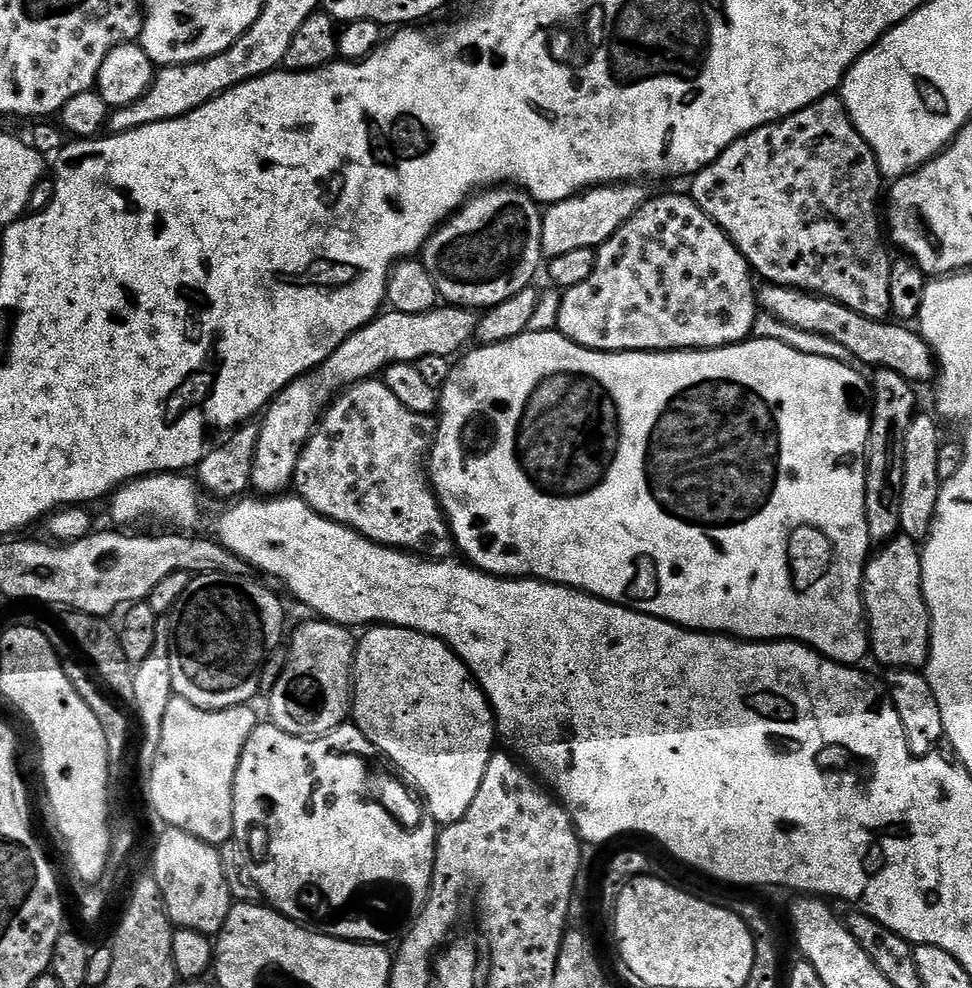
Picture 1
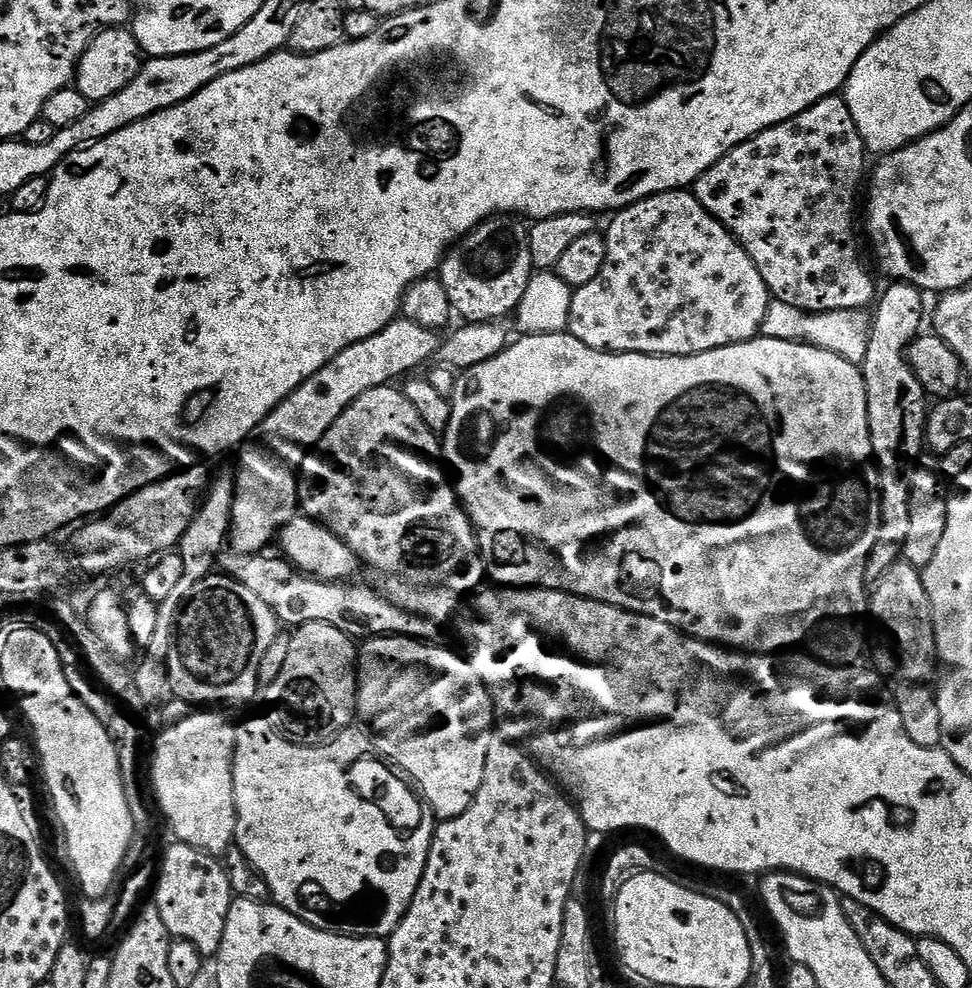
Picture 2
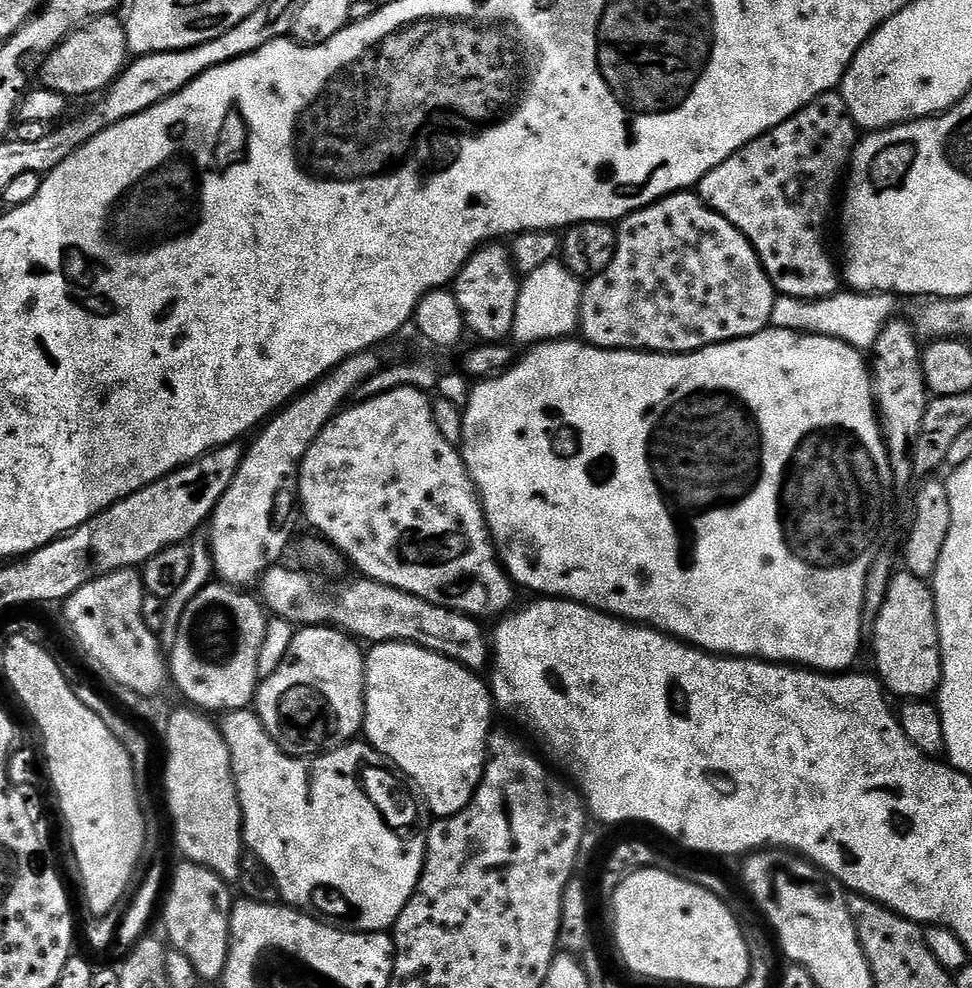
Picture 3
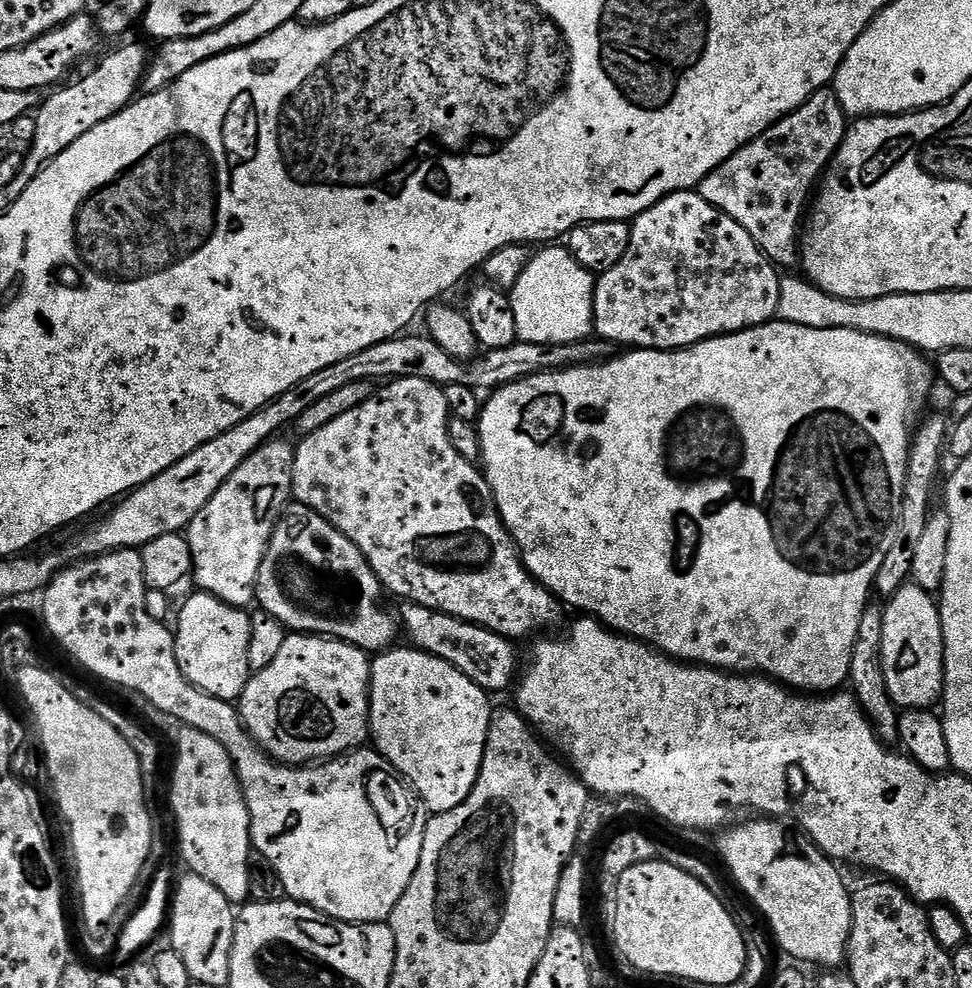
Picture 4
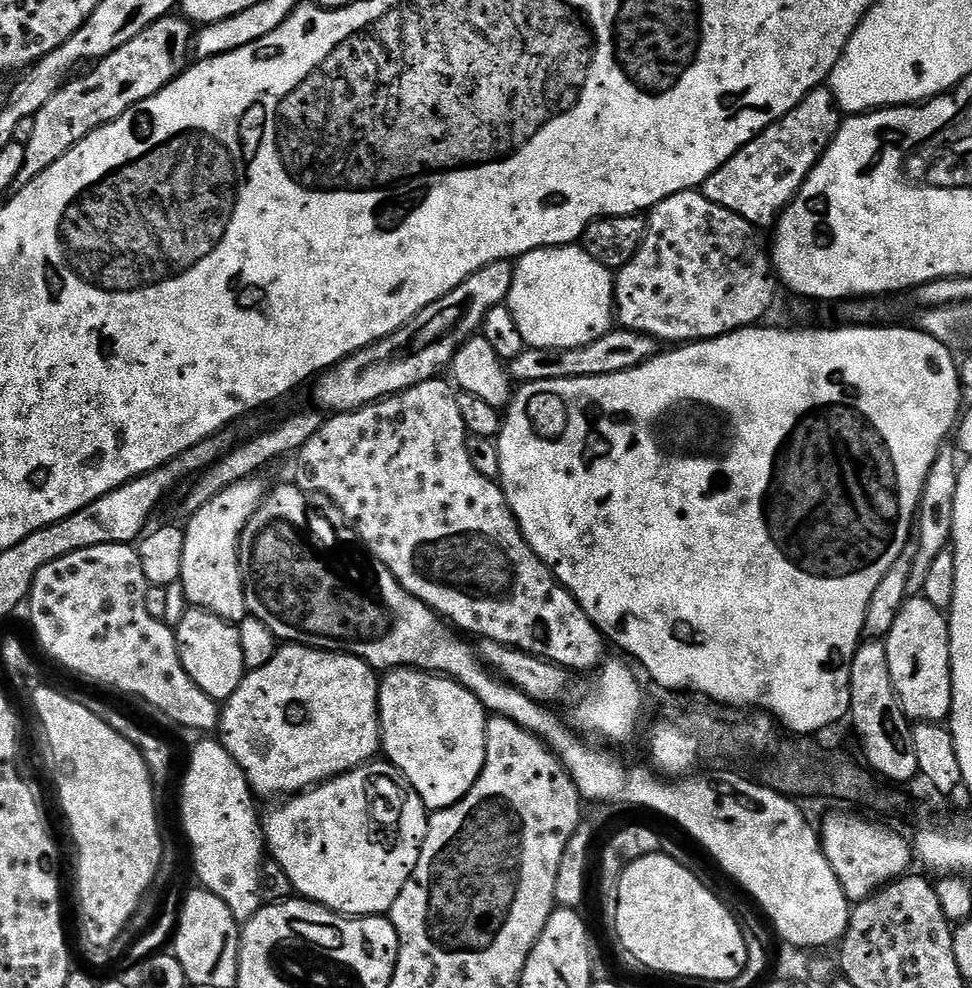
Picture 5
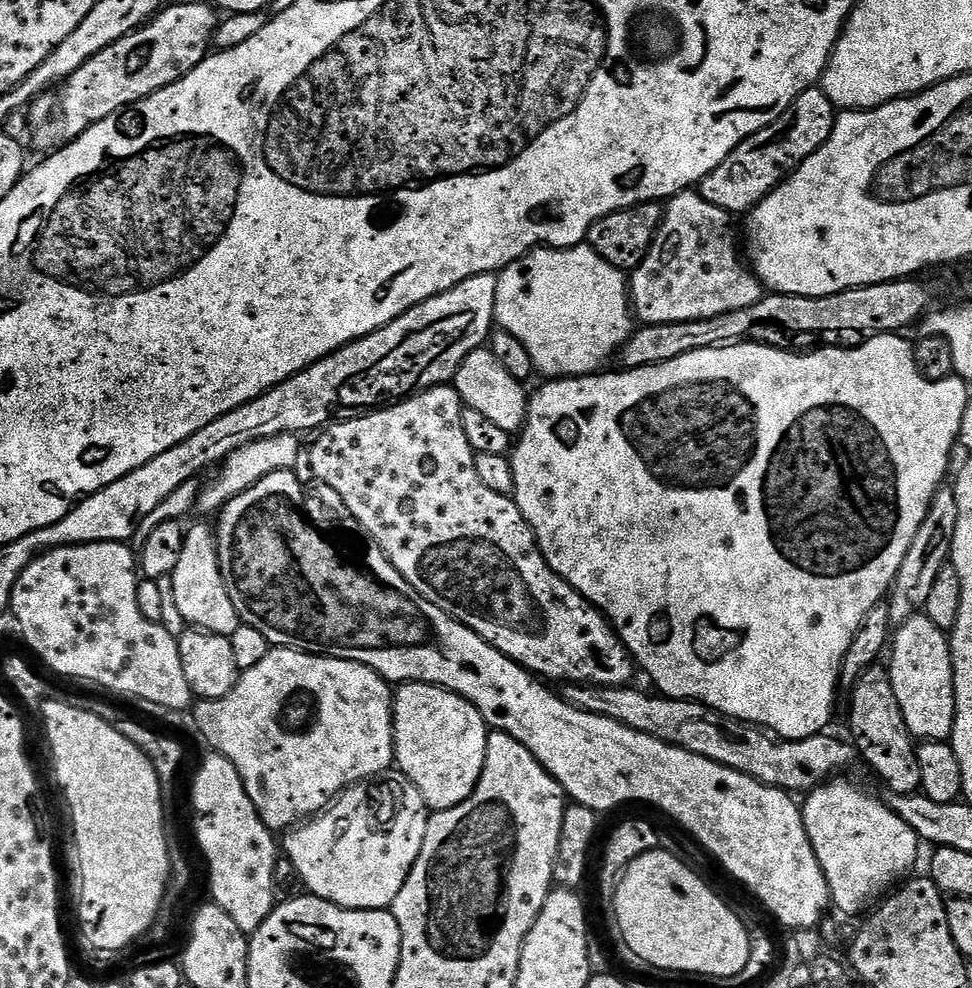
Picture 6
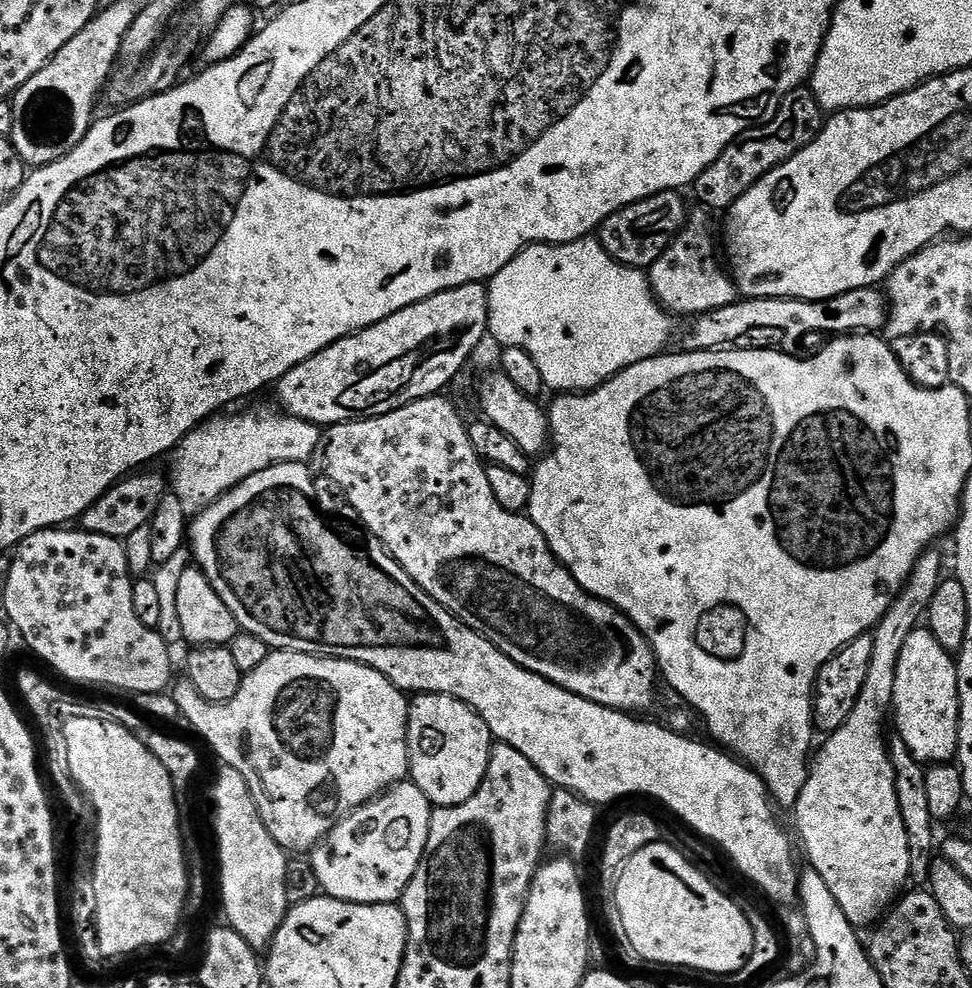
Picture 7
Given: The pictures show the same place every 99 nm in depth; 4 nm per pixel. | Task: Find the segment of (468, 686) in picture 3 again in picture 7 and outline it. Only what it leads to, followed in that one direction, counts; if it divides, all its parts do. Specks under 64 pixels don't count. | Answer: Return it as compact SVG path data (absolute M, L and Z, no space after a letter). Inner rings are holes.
M425 692L411 697L408 705L408 771L411 783L426 794L428 801L437 808L449 808L466 802L478 790L486 774L488 759L492 753L494 737L486 722L470 706L458 698L446 694Z

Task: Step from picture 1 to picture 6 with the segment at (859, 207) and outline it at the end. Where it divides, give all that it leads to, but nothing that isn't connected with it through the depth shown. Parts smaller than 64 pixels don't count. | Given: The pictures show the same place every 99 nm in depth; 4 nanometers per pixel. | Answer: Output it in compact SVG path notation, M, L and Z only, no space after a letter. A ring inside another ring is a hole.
M813 86L800 92L798 98L770 126L758 130L758 134L747 136L726 159L710 174L700 179L698 191L706 202L733 214L751 213L774 191L783 180L787 180L799 164L806 162L810 154L817 152L830 138L838 109L824 92L823 87Z

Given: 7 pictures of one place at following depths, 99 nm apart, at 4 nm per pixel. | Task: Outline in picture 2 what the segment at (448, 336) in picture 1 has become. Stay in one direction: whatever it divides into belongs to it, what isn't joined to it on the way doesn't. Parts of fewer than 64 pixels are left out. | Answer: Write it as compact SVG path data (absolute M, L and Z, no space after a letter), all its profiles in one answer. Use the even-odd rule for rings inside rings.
M397 318L386 325L381 332L342 350L318 374L304 380L288 397L276 407L270 415L252 433L250 439L239 449L240 468L236 473L236 497L232 507L232 528L230 531L230 548L233 552L263 553L268 543L277 539L278 533L285 524L296 519L298 515L298 501L300 498L299 471L304 465L304 459L308 457L316 443L334 426L334 422L353 402L362 394L366 394L371 388L382 388L407 377L418 370L422 364L427 365L435 357L440 349L442 339L439 331L418 326L418 322Z

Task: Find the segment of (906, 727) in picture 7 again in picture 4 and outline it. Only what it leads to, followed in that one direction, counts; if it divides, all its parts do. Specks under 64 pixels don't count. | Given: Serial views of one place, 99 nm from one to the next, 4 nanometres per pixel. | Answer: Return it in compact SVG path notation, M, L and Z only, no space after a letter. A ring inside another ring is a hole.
M906 583L898 594L887 597L882 618L882 666L886 686L897 709L927 708L941 703L944 694L944 635L940 621L940 605L933 593L922 590L914 583Z

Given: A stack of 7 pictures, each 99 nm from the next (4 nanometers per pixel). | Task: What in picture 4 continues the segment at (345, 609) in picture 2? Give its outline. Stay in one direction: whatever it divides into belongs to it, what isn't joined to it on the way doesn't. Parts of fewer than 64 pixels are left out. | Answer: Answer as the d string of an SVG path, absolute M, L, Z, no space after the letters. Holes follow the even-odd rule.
M404 602L401 605L398 620L402 625L403 635L404 632L408 635L407 643L411 647L450 662L450 666L462 670L462 674L466 674L466 678L470 678L470 682L477 684L483 692L504 692L517 683L522 660L520 664L519 658L516 657L517 645L513 641L492 632L489 628L471 624L462 618L421 604Z

